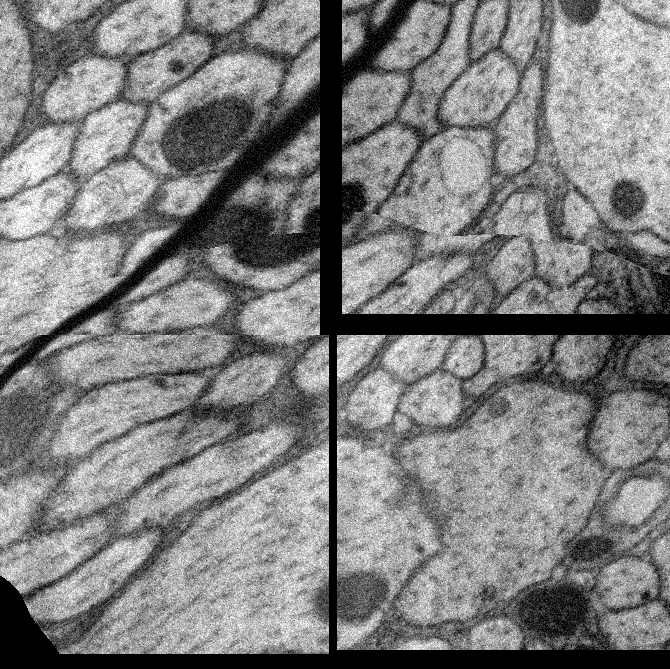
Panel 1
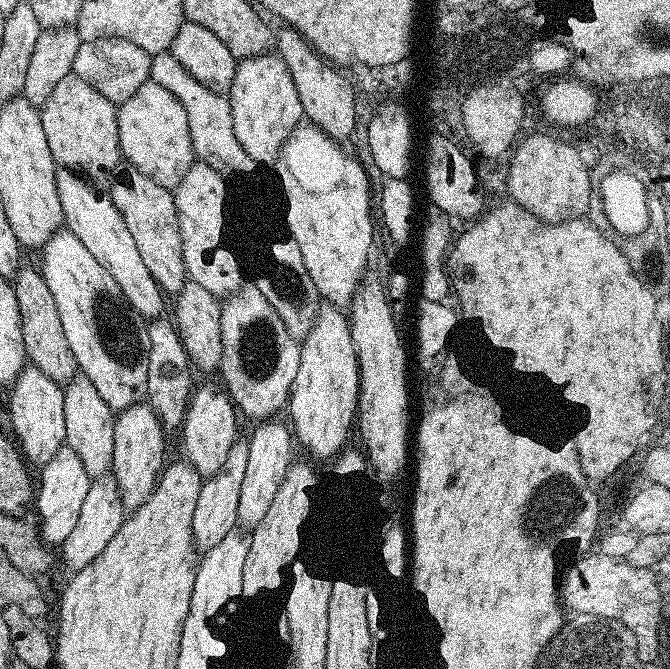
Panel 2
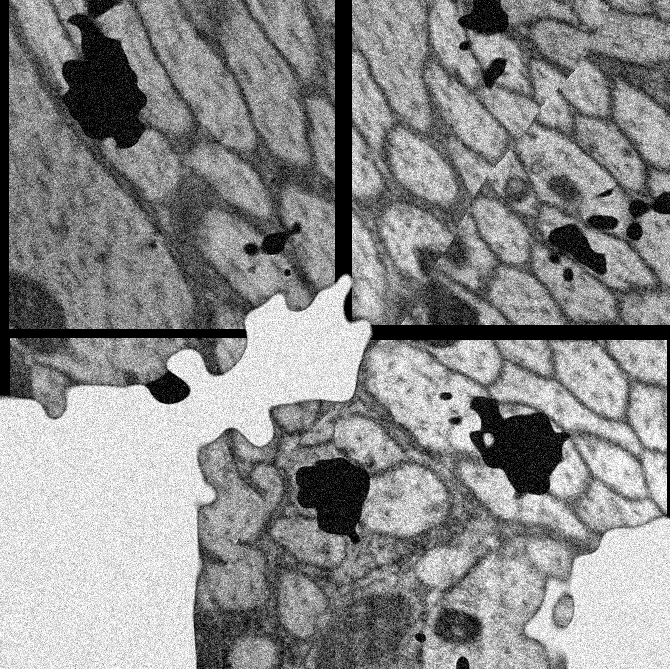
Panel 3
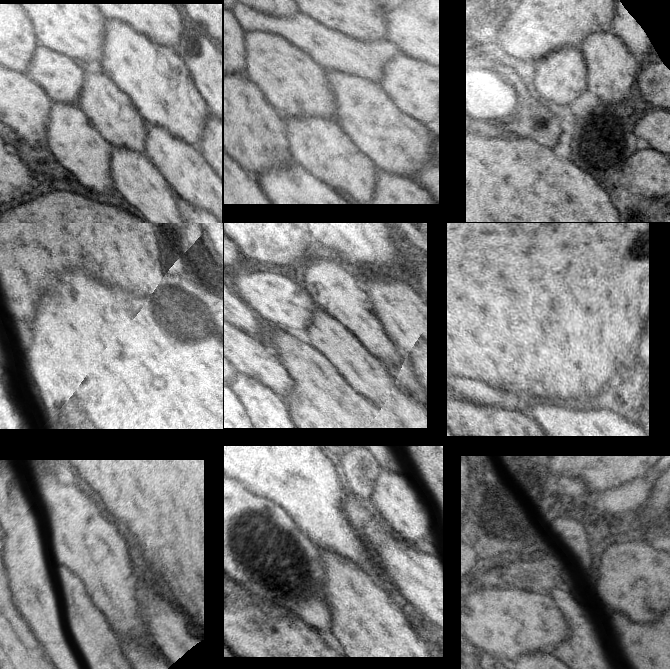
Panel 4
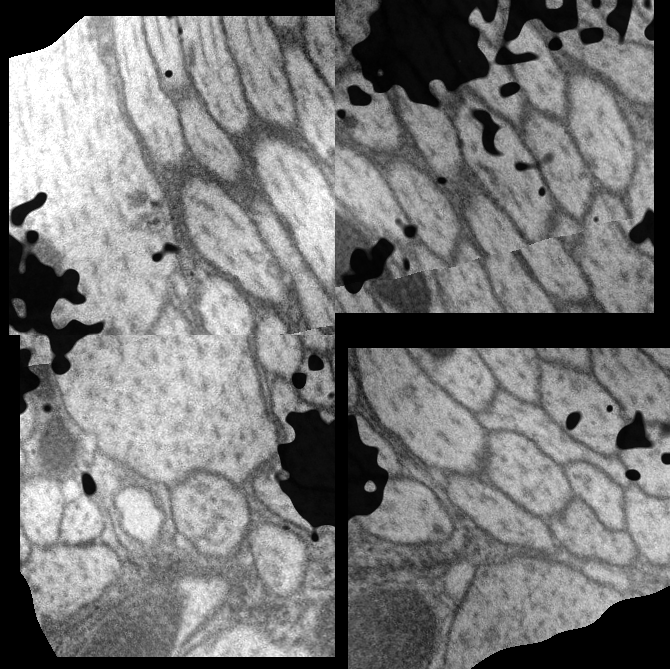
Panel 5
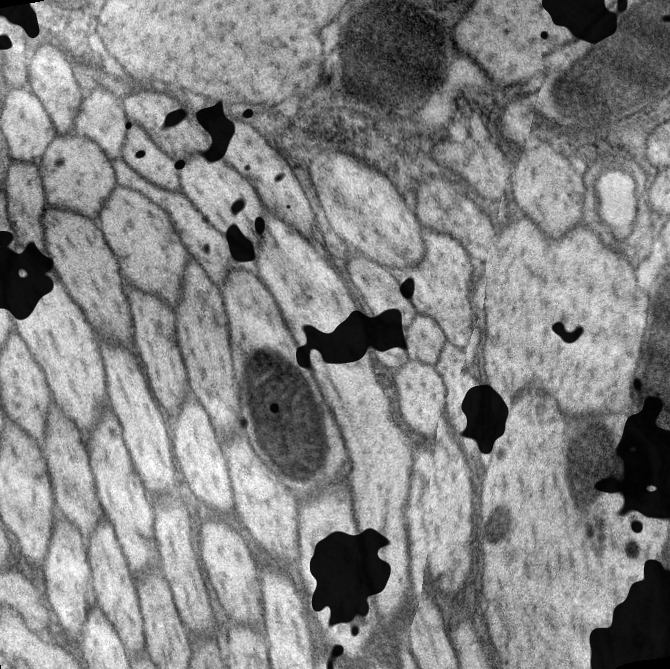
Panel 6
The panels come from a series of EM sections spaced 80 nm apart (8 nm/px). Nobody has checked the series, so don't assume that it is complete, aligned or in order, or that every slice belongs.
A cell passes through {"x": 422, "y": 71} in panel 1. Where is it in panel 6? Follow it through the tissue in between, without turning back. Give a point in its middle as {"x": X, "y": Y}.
{"x": 215, "y": 252}

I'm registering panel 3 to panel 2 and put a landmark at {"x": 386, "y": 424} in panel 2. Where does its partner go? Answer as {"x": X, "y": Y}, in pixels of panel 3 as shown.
{"x": 267, "y": 277}

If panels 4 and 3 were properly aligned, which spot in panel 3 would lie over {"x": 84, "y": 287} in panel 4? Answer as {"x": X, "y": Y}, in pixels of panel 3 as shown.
{"x": 115, "y": 368}

